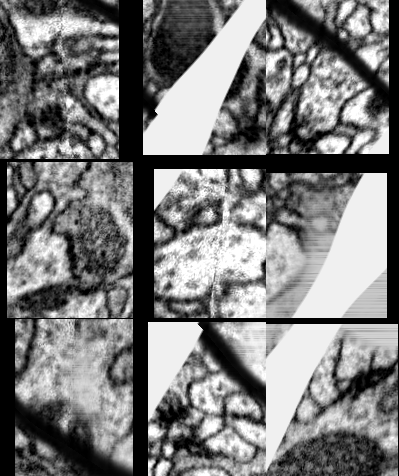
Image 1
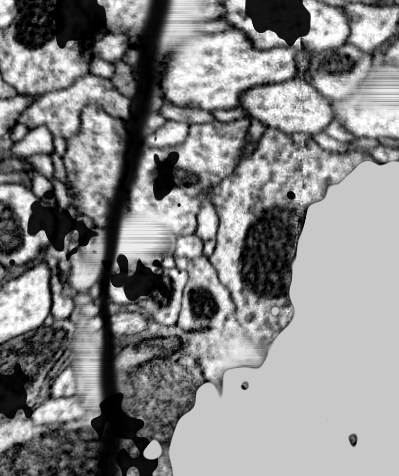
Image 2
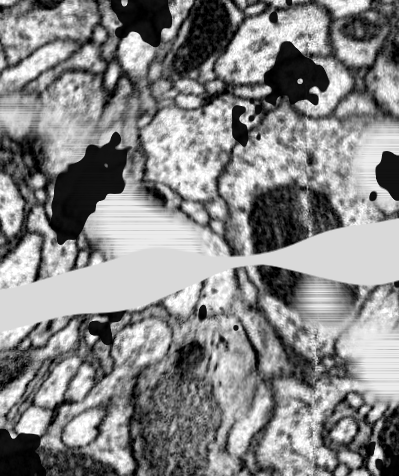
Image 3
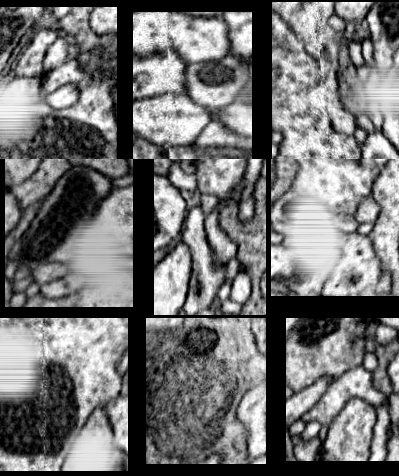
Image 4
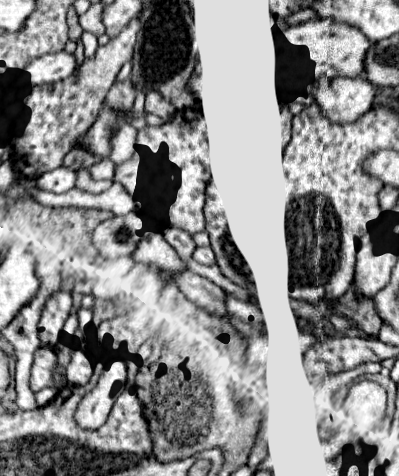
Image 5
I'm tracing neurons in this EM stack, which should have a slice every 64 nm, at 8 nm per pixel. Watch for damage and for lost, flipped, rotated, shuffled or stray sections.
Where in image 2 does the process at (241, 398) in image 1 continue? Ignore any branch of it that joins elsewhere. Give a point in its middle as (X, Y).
(205, 302)

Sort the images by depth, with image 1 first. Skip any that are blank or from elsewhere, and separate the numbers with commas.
1, 5, 3, 4, 2

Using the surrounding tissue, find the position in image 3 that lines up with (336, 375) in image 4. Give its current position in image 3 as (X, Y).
(54, 51)

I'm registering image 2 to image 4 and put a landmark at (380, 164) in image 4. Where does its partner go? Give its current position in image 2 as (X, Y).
(218, 180)

